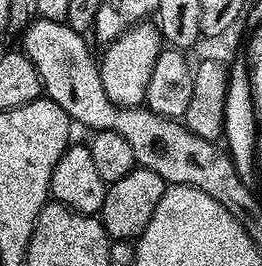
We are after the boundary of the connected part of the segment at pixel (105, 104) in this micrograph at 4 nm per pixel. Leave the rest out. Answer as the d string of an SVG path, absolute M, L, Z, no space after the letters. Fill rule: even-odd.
M38 16L25 29L21 37L20 52L35 63L39 71L41 87L44 96L59 103L63 111L67 111L70 122L86 125L89 131L115 131L115 135L123 135L127 143L131 143L131 151L151 151L153 141L159 139L161 120L165 117L158 113L149 113L145 118L137 117L133 121L133 129L125 124L131 117L130 110L122 109L120 105L111 103L107 99L107 91L103 91L103 79L99 72L99 61L89 50L86 34L72 29L65 21L52 21L46 17Z

